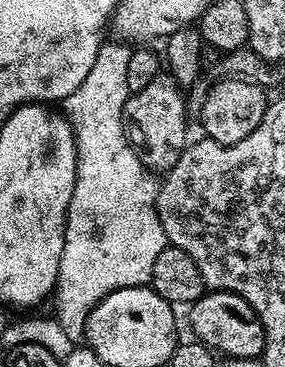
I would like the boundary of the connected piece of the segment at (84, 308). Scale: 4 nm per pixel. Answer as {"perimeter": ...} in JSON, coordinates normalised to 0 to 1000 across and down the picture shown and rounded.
{"perimeter":[[[379,112],[354,114],[351,131],[344,134],[344,155],[330,155],[330,177],[316,185],[316,199],[288,218],[288,232],[274,232],[274,243],[260,243],[260,253],[246,253],[246,264],[221,272],[218,281],[221,311],[235,313],[239,332],[253,338],[253,357],[267,368],[267,504],[260,510],[260,526],[253,529],[253,545],[239,561],[239,610],[225,627],[218,711],[211,714],[196,779],[189,785],[189,817],[196,815],[189,864],[218,886],[218,896],[232,896],[232,918],[246,918],[260,929],[295,924],[302,875],[316,864],[316,853],[386,798],[400,798],[414,787],[442,787],[446,782],[498,782],[530,774],[533,747],[540,744],[540,711],[551,706],[554,689],[568,689],[568,678],[593,670],[589,649],[575,632],[575,616],[561,599],[561,583],[547,567],[547,550],[561,534],[565,490],[551,485],[502,439],[495,439],[488,409],[481,409],[474,398],[460,401],[460,395],[449,392],[453,360],[442,354],[435,289],[456,256],[449,234],[442,232],[442,199],[449,196],[467,131],[435,112],[389,114],[393,117],[379,117]]]}

